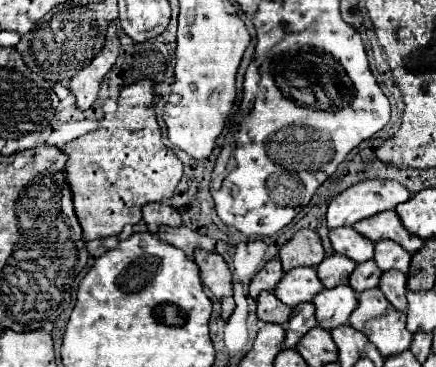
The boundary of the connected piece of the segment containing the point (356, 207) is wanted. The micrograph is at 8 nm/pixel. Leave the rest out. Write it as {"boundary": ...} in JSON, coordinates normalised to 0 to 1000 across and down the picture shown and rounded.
{"boundary":[[[833,490],[773,529],[750,567],[755,627],[773,616],[810,616],[814,605],[846,594],[878,572],[901,572],[929,550],[943,529],[906,490]]]}

